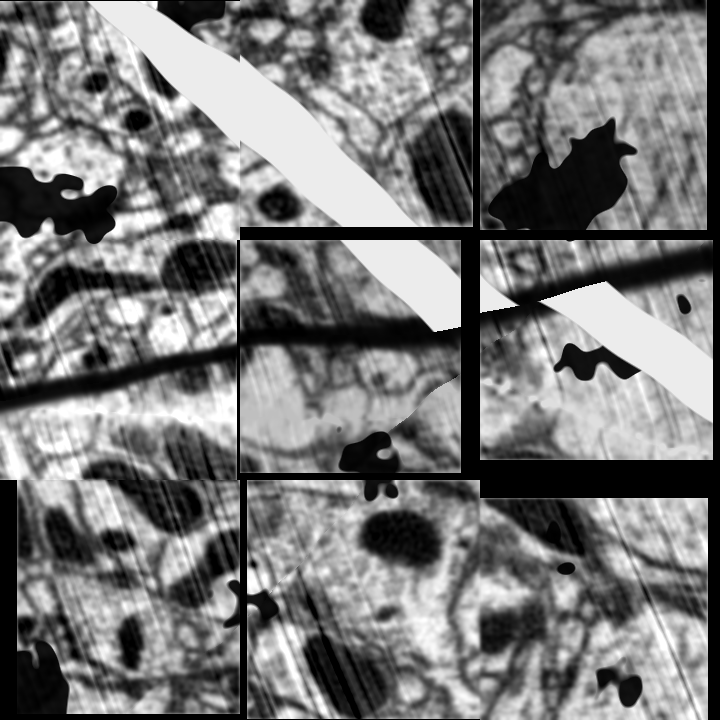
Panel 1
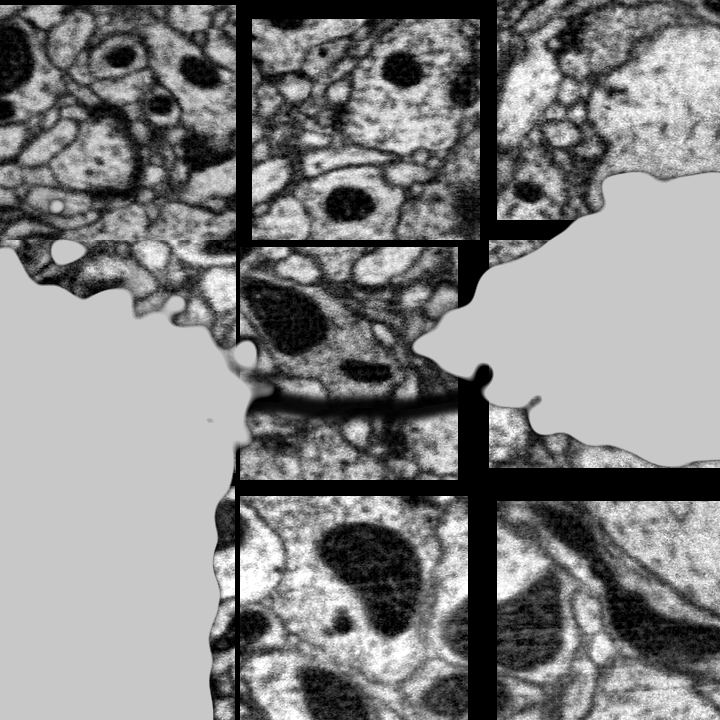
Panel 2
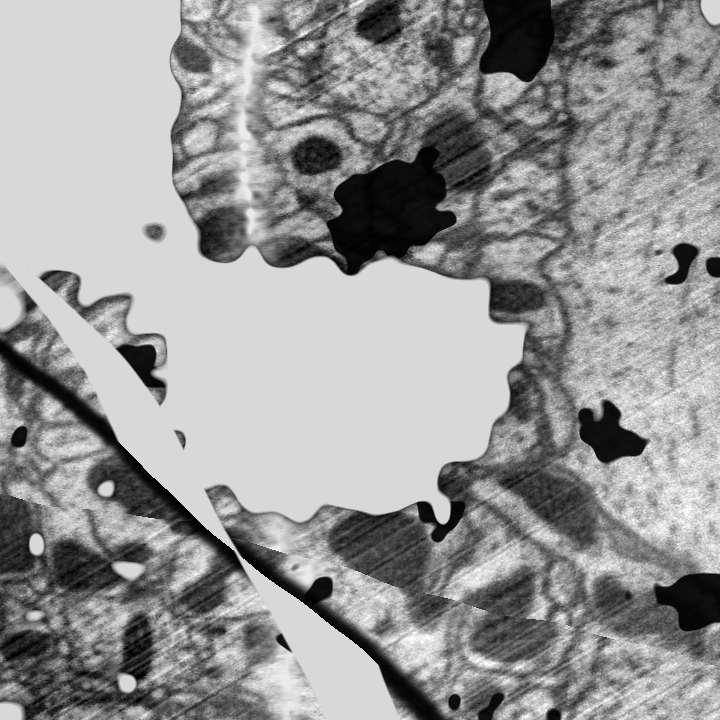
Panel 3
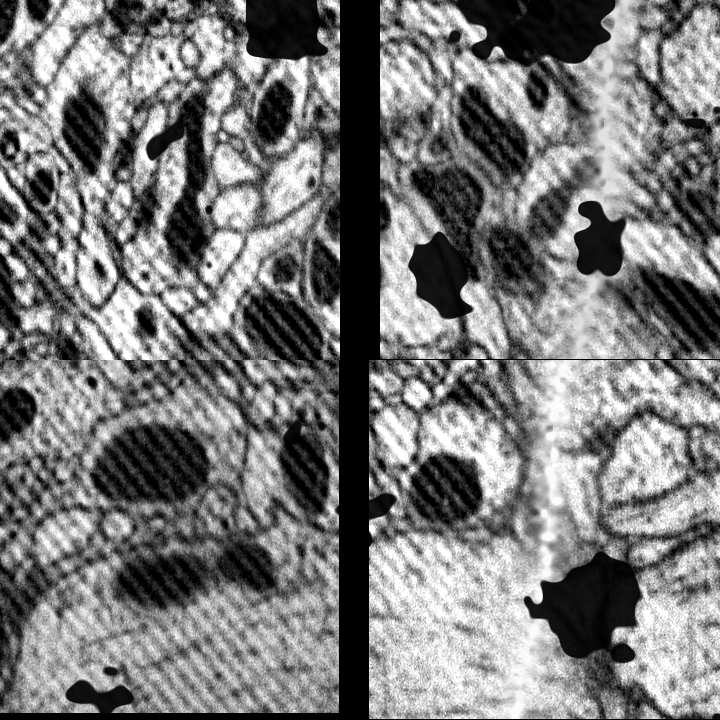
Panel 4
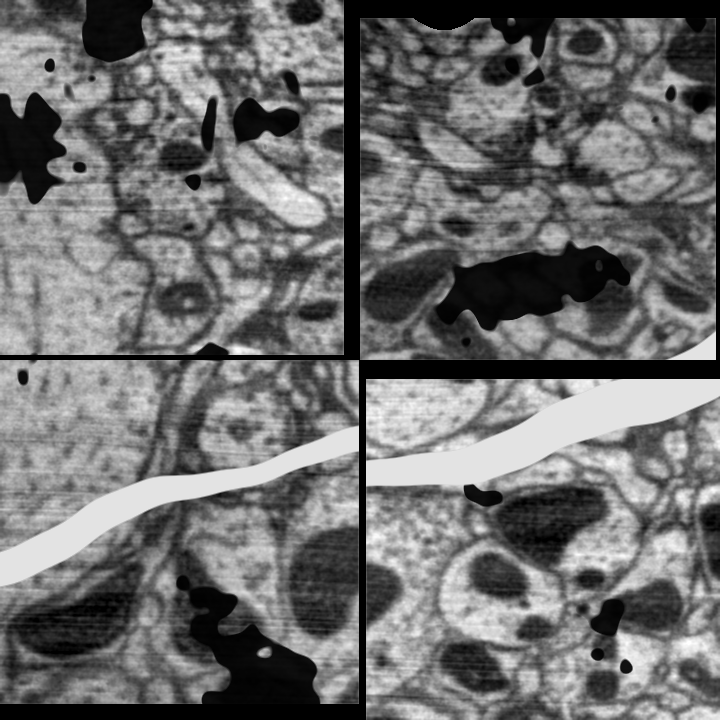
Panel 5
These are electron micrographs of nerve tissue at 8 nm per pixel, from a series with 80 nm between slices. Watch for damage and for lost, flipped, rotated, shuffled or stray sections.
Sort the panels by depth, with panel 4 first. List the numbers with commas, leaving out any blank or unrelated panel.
4, 1, 3, 2, 5

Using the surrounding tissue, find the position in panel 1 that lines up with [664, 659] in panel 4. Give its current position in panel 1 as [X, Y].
[678, 635]

